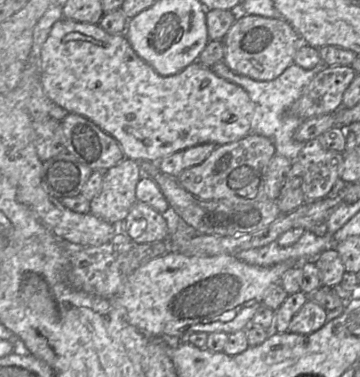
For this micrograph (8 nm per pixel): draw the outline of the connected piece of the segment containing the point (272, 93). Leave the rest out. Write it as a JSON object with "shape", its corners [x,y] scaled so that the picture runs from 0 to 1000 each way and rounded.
{"shape":[[[606,162],[586,183],[608,204],[669,228],[683,239],[708,279],[697,318],[694,355],[744,363],[761,379],[767,408],[797,416],[811,430],[825,419],[847,379],[817,369],[817,353],[844,324],[828,310],[808,308],[800,297],[806,281],[836,257],[844,236],[867,210],[911,172],[897,162],[864,183],[844,183],[814,164],[769,207],[750,215],[714,215],[694,204],[647,191],[622,164]]]}

